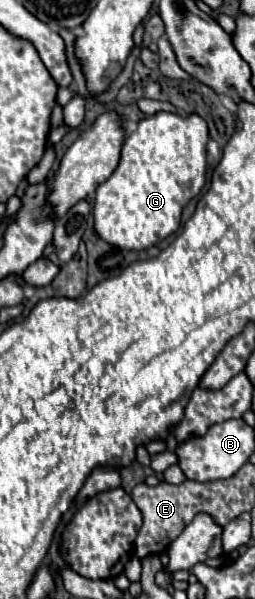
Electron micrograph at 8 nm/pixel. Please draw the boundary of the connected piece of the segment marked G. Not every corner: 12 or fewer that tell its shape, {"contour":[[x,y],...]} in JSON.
{"contour":[[159,111],[97,187],[95,231],[135,251],[205,185],[207,123]]}

